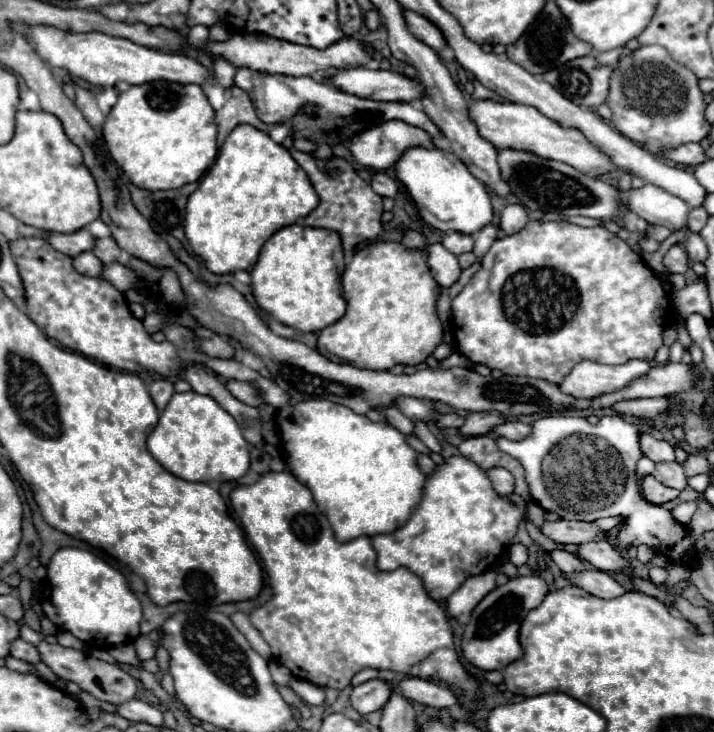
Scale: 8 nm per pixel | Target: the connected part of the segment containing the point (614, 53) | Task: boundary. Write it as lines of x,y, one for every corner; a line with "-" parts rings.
618,47
618,49
610,49
610,51
604,51
604,53
596,53
596,63
600,63
600,65
610,65
610,67
614,67
616,63
618,63
618,57
622,55
622,47

